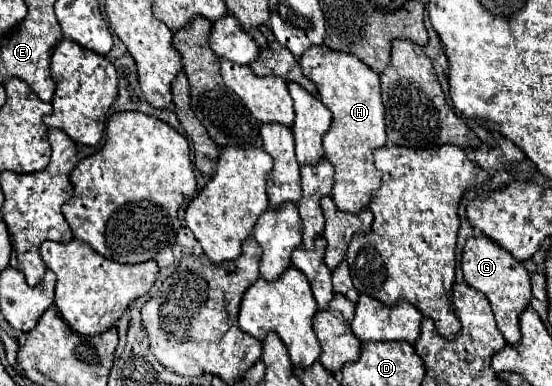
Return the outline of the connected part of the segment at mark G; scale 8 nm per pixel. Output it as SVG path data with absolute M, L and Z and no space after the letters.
M479 236L479 238L469 238L463 250L463 258L461 258L461 268L463 268L463 276L465 282L483 292L489 302L491 308L495 312L495 320L499 330L503 332L507 344L517 346L521 340L521 330L519 330L519 316L525 308L531 306L531 282L529 282L529 274L523 268L521 262L517 262L509 252L501 250L493 240Z

